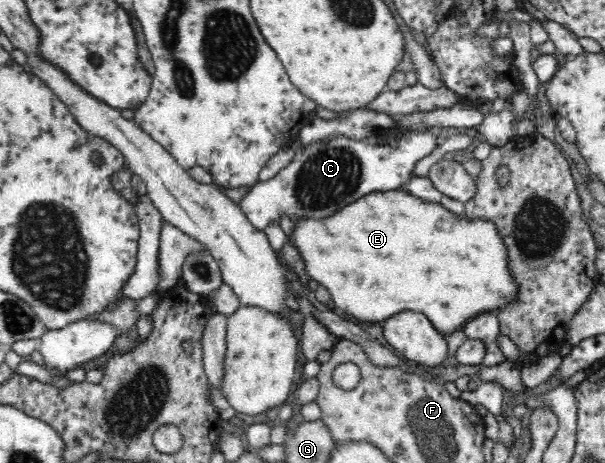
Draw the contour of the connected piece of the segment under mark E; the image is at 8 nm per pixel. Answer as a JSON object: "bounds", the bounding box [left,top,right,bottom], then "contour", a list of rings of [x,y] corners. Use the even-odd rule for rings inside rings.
{"bounds":[291,188,518,336],"contour":[[[403,188],[389,190],[385,192],[372,192],[368,195],[362,196],[359,200],[341,208],[337,214],[323,218],[323,220],[311,219],[305,217],[304,219],[294,219],[296,221],[295,232],[291,241],[295,243],[295,247],[299,249],[303,260],[305,261],[306,272],[317,280],[320,285],[327,288],[330,292],[330,297],[335,306],[349,314],[352,314],[359,321],[366,324],[375,324],[382,322],[389,316],[399,314],[399,312],[413,311],[425,315],[431,324],[443,335],[449,336],[457,330],[462,330],[463,325],[467,324],[480,314],[489,312],[497,314],[501,309],[514,305],[518,295],[518,282],[509,270],[509,262],[507,262],[507,247],[501,240],[501,235],[497,225],[488,218],[482,216],[473,216],[467,218],[465,214],[457,214],[449,211],[440,202],[425,202],[412,194],[409,194]]]}

